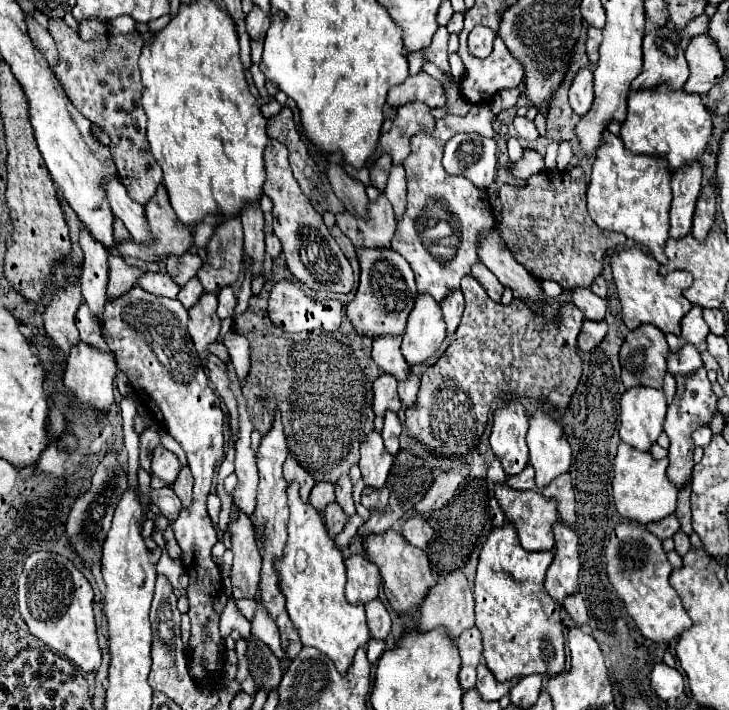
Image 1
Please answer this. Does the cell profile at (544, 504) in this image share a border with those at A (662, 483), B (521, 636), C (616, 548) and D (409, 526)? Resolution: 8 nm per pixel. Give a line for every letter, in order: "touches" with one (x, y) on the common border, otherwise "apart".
A: apart
B: touches (521, 544)
C: apart
D: apart

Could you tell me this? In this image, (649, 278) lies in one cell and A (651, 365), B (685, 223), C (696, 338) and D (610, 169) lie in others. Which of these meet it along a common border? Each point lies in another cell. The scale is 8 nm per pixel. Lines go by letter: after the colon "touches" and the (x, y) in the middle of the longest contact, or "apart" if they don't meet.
A: touches (650, 324)
B: apart
C: touches (680, 320)
D: touches (649, 252)

